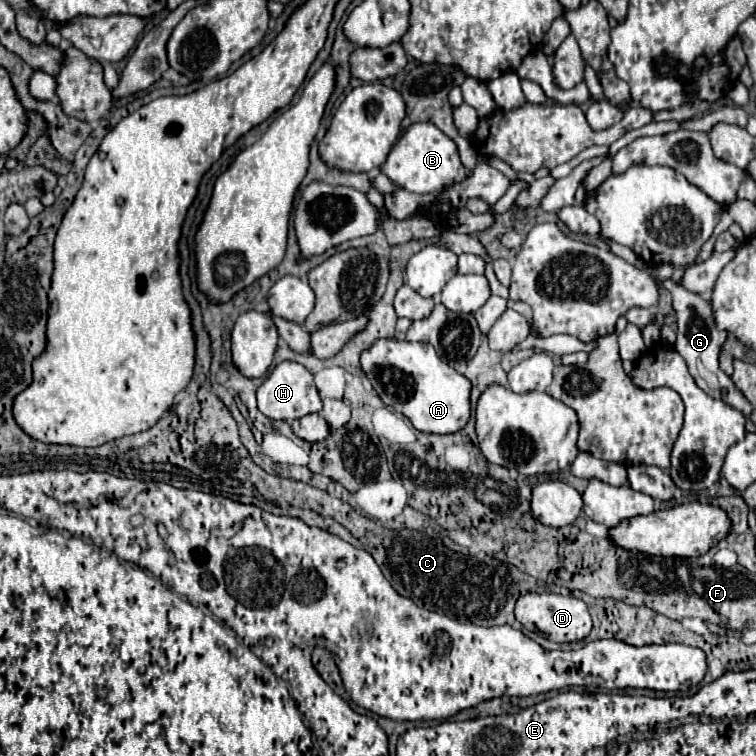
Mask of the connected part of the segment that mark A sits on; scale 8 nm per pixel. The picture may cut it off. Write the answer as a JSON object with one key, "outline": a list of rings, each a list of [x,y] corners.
{"outline":[[[376,340],[372,348],[362,352],[360,364],[382,402],[402,412],[416,430],[426,434],[454,434],[470,420],[470,380],[442,362],[430,344]]]}

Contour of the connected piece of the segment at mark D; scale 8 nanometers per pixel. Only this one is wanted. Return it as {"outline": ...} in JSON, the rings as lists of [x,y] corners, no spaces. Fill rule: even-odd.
{"outline":[[[528,592],[516,602],[516,620],[530,632],[538,632],[552,642],[578,642],[592,630],[592,618],[586,604],[574,596],[560,596],[552,592]]]}

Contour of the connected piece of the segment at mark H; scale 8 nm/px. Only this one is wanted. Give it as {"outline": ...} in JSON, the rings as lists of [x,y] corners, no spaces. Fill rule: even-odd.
{"outline":[[[280,362],[258,388],[258,410],[270,420],[286,420],[286,422],[292,422],[312,412],[320,412],[322,400],[314,386],[312,374],[302,364]]]}

